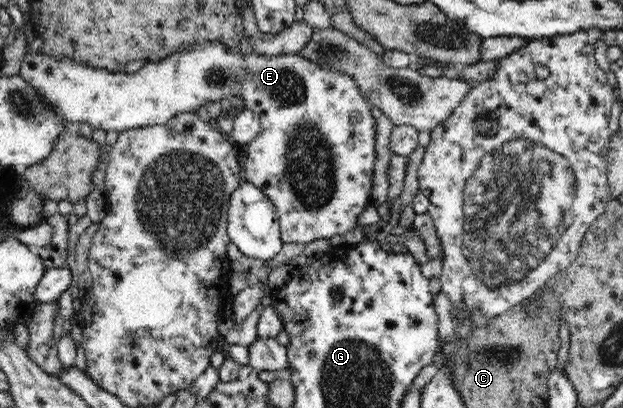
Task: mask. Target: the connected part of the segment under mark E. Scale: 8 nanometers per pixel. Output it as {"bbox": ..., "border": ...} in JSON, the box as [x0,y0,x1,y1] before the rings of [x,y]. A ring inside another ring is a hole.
{"bbox":[19,29,376,243],"border":[[[31,29],[24,30],[27,47],[23,62],[20,67],[19,75],[23,79],[30,80],[35,88],[42,94],[42,99],[50,104],[50,107],[57,109],[62,114],[62,119],[66,119],[66,123],[89,123],[92,129],[104,129],[105,131],[122,132],[129,129],[142,128],[145,126],[154,126],[155,124],[164,124],[167,120],[177,117],[179,114],[187,112],[197,113],[197,109],[201,105],[207,105],[207,101],[221,101],[223,97],[231,97],[231,95],[241,95],[247,110],[251,110],[257,118],[259,118],[261,131],[259,135],[250,141],[244,147],[245,155],[241,157],[243,169],[243,181],[252,183],[258,187],[265,195],[274,203],[276,207],[276,215],[280,223],[280,238],[283,243],[311,243],[316,239],[330,239],[333,235],[341,235],[347,233],[357,226],[357,219],[362,211],[365,211],[369,205],[369,195],[371,195],[373,179],[373,163],[376,160],[375,152],[375,128],[376,123],[371,115],[371,109],[367,105],[367,101],[363,99],[363,94],[355,85],[355,82],[348,75],[341,75],[336,71],[331,71],[326,65],[321,67],[312,61],[307,61],[304,57],[296,53],[287,53],[287,55],[261,55],[253,51],[249,57],[241,57],[239,53],[229,53],[231,47],[227,47],[225,43],[218,41],[205,41],[205,43],[191,43],[184,51],[172,52],[167,55],[167,59],[159,61],[159,63],[149,63],[138,71],[127,74],[125,71],[119,73],[111,73],[110,71],[87,66],[71,60],[69,58],[53,58],[37,50],[31,50],[30,44],[34,39],[34,33]]]}

